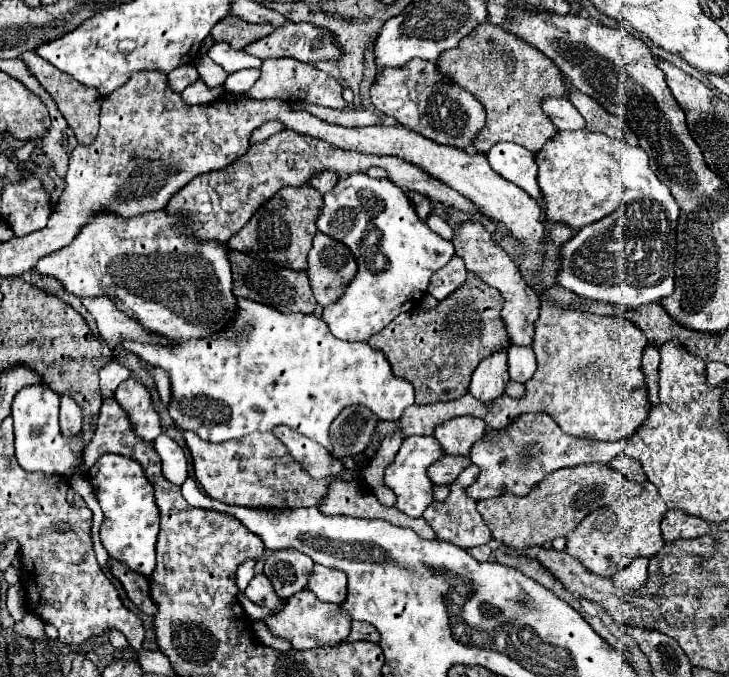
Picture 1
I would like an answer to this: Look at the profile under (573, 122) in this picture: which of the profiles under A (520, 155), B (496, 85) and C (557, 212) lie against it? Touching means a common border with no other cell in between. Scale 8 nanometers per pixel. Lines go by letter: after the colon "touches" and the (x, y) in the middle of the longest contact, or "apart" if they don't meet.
A: apart
B: touches (545, 112)
C: touches (572, 129)

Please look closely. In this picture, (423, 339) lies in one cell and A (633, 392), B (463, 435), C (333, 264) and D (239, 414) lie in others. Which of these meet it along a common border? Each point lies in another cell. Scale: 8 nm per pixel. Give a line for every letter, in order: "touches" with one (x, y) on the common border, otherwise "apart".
A: touches (441, 401)
B: apart
C: apart
D: touches (393, 370)

